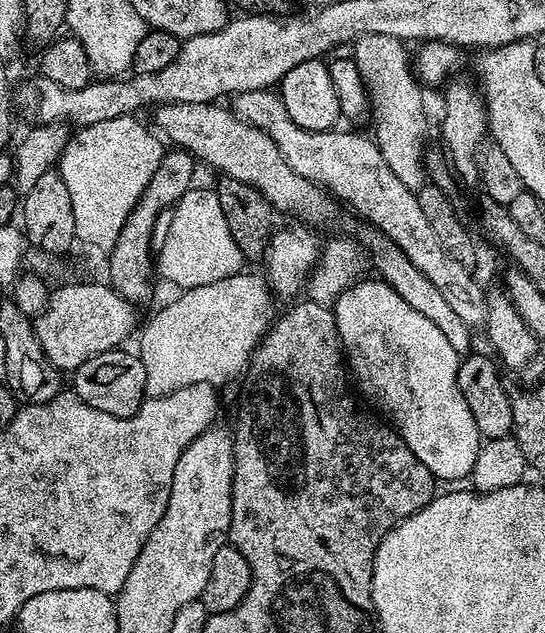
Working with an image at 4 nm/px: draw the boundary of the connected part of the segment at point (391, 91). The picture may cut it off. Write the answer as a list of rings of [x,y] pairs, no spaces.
[[[368,34],[352,43],[351,56],[363,76],[365,90],[369,93],[372,121],[377,121],[375,141],[387,160],[387,168],[411,191],[420,191],[426,185],[425,172],[425,102],[421,99],[423,86],[415,77],[406,43],[395,36]]]

